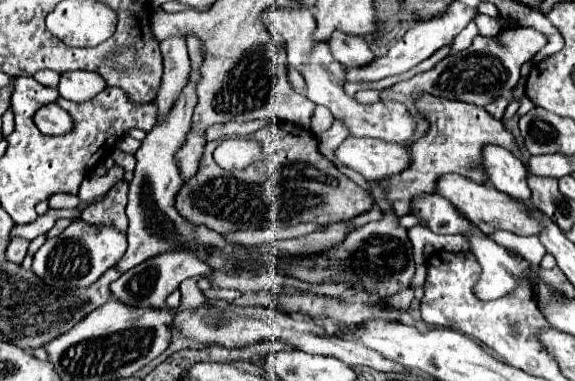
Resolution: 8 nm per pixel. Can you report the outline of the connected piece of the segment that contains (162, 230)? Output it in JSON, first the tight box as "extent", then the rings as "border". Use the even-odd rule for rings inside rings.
{"extent":[118,37,264,275],"border":[[[188,37],[188,53],[192,59],[192,73],[188,85],[182,89],[180,99],[172,107],[172,111],[166,117],[166,123],[160,127],[154,127],[146,139],[142,141],[142,147],[136,151],[136,169],[134,169],[134,179],[130,181],[130,193],[128,193],[128,205],[126,205],[126,215],[130,219],[128,225],[128,249],[124,257],[118,261],[118,269],[124,273],[142,261],[168,253],[168,251],[178,251],[178,249],[188,249],[196,253],[198,259],[202,259],[210,269],[226,273],[228,275],[240,275],[240,273],[250,273],[256,263],[264,263],[262,253],[254,253],[252,247],[228,241],[224,235],[208,229],[206,225],[194,225],[186,221],[184,217],[178,215],[174,207],[174,195],[182,187],[182,175],[178,173],[178,159],[176,153],[178,149],[186,143],[186,137],[190,133],[192,125],[192,109],[196,105],[196,95],[194,95],[194,81],[198,77],[198,65],[202,63],[202,45],[196,37]]]}

